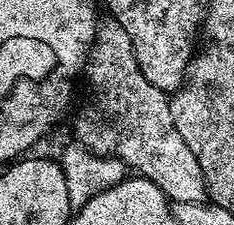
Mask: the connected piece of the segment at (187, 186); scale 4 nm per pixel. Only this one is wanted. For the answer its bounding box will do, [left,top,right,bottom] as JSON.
[72,17,207,203]

